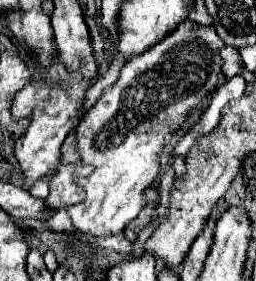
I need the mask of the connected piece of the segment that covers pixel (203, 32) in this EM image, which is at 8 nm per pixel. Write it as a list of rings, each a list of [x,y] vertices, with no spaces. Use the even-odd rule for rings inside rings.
[[[185,20],[153,50],[133,56],[123,66],[121,76],[113,84],[113,88],[101,94],[97,104],[85,114],[83,122],[77,126],[77,152],[81,154],[81,164],[91,164],[95,170],[91,172],[91,176],[75,178],[75,184],[85,190],[85,200],[67,208],[75,232],[89,234],[95,238],[119,234],[143,210],[143,192],[153,184],[159,172],[157,154],[167,142],[173,140],[175,130],[189,118],[189,114],[193,114],[195,108],[203,110],[207,106],[207,96],[219,86],[219,48],[223,46],[225,42],[219,42],[219,36],[215,34],[213,26],[199,26],[191,20]]]

